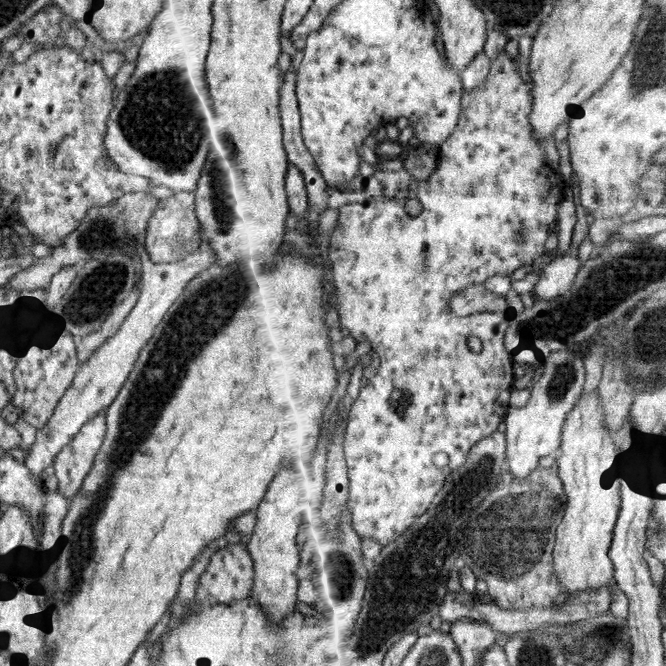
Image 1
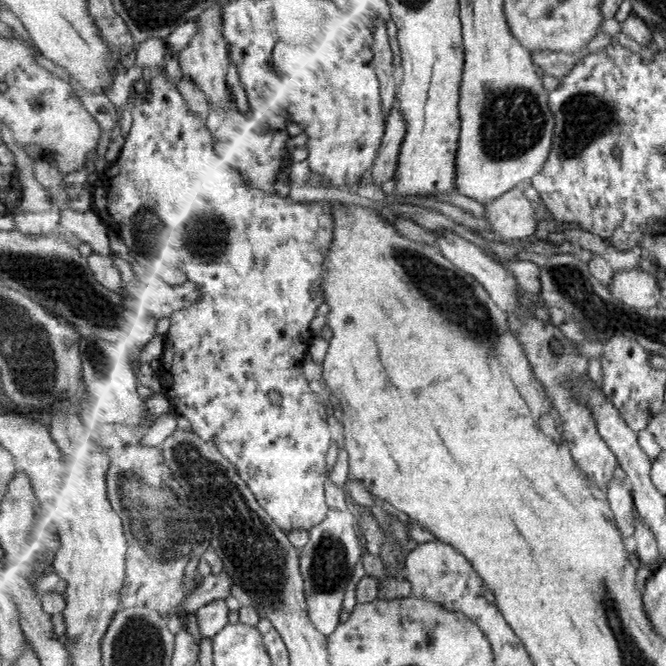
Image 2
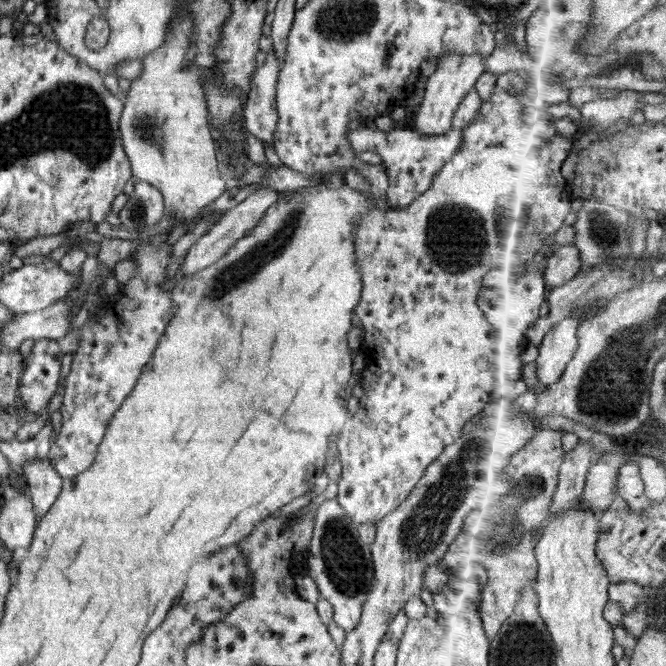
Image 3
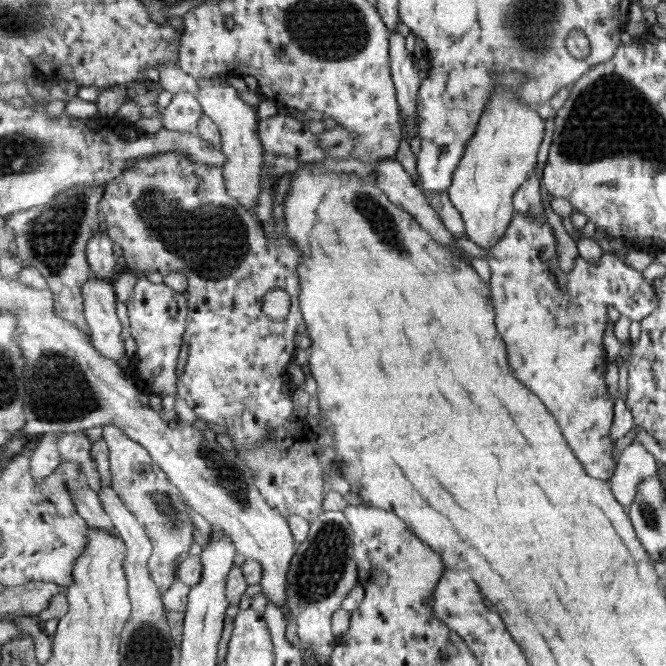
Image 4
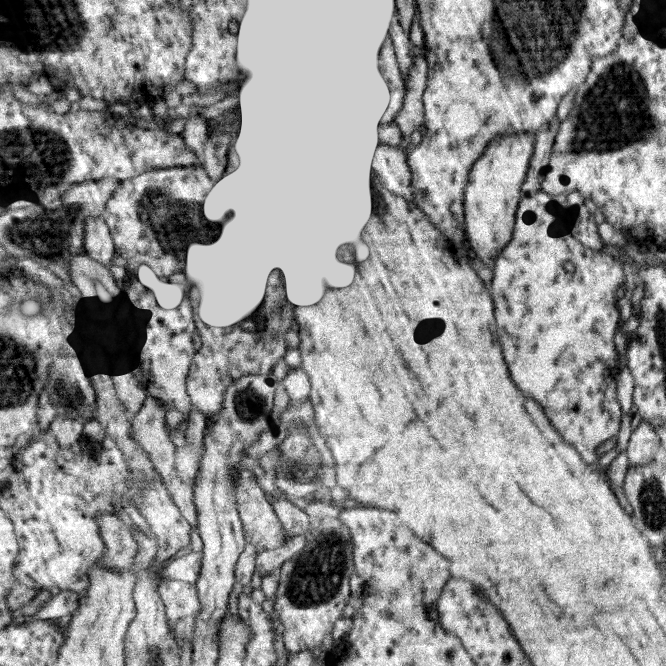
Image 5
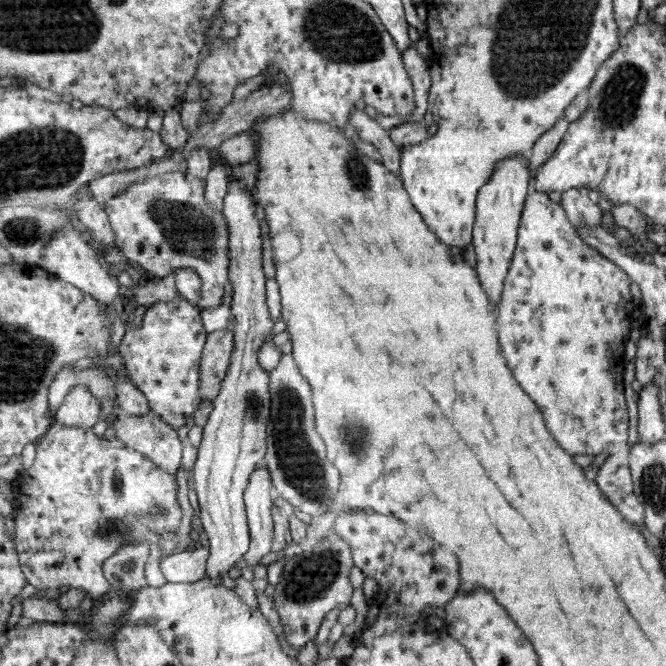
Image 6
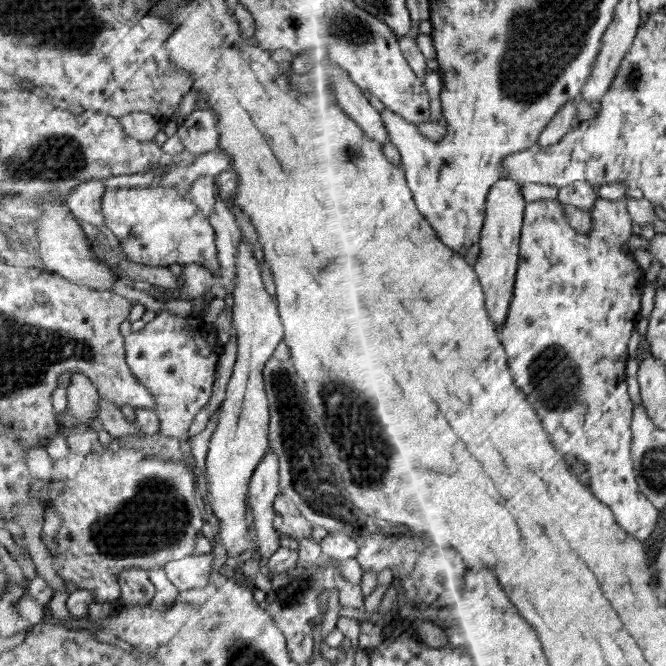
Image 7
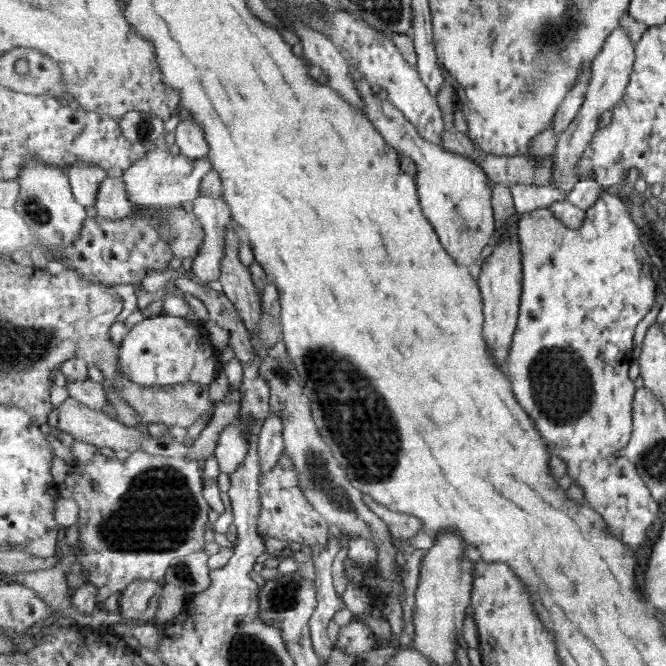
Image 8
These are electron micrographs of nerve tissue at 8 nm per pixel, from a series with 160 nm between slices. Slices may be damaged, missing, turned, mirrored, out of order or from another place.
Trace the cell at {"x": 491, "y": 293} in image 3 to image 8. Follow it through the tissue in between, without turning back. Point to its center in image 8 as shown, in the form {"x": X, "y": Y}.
{"x": 166, "y": 350}

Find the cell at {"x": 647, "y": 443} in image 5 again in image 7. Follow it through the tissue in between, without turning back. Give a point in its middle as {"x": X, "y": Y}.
{"x": 656, "y": 394}

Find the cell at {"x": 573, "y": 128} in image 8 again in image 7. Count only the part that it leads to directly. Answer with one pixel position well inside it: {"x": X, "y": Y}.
{"x": 617, "y": 43}

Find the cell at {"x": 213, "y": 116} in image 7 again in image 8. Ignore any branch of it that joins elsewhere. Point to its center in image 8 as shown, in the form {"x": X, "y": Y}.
{"x": 191, "y": 138}

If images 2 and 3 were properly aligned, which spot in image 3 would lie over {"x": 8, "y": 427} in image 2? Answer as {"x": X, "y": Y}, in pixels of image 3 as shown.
{"x": 654, "y": 427}

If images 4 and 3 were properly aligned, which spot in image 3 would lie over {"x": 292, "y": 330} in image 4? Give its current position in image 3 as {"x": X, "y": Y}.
{"x": 374, "y": 326}

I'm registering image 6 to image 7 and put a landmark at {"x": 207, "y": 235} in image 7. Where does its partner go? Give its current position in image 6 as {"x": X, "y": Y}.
{"x": 206, "y": 231}

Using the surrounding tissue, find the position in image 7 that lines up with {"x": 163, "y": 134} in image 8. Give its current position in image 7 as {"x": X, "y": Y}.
{"x": 164, "y": 138}

